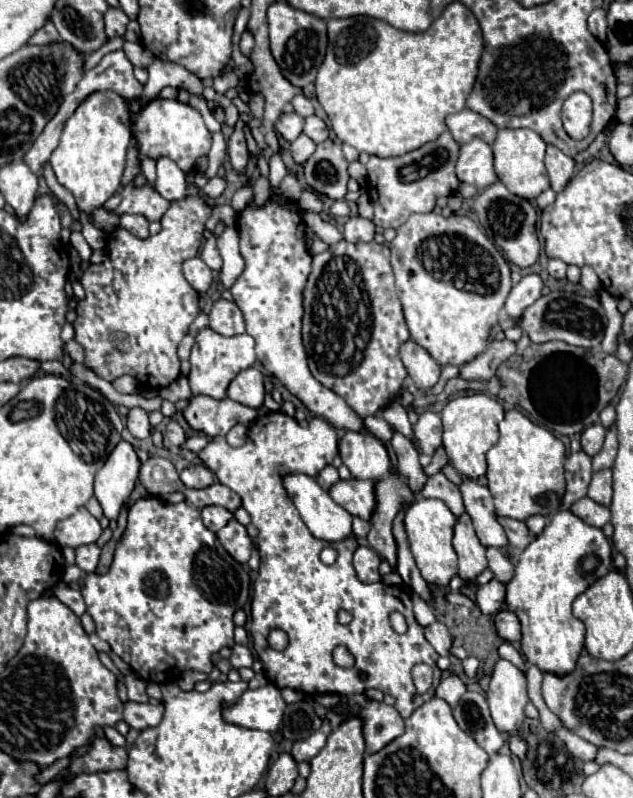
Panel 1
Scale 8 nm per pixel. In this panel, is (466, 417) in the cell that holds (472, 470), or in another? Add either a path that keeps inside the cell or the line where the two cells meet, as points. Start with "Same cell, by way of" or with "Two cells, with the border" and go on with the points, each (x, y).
Same cell, by way of (461, 464)

